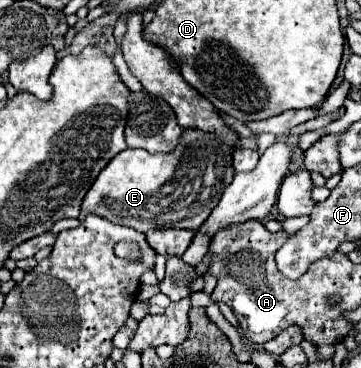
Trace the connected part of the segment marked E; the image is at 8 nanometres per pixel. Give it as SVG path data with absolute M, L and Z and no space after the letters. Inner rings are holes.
M183 128L181 144L177 144L177 148L173 148L171 152L149 154L143 148L125 148L123 152L119 152L119 156L115 156L101 170L101 174L97 176L97 180L93 182L93 186L89 188L89 192L83 198L79 216L83 218L85 214L97 214L113 224L129 226L139 232L147 232L153 228L197 230L203 226L203 220L207 220L207 216L211 214L211 208L217 206L223 188L227 188L227 184L235 176L235 172L231 168L231 154L233 154L233 146L219 140L217 134L195 130L195 128ZM209 170L213 170L217 176L211 186L209 186L209 182L205 184L205 174Z

